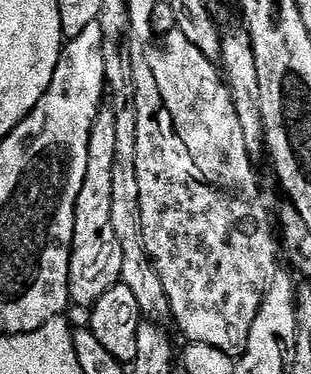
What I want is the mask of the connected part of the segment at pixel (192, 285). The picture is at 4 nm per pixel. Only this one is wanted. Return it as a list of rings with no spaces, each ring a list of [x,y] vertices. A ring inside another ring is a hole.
[[[178,29],[164,34],[161,41],[163,44],[160,45],[159,52],[156,55],[154,52],[149,59],[149,72],[151,71],[151,83],[155,86],[155,92],[152,93],[147,107],[146,103],[140,106],[137,127],[137,177],[141,185],[143,247],[147,250],[147,256],[151,258],[156,273],[161,277],[161,285],[165,289],[167,300],[171,302],[170,318],[175,318],[180,333],[185,337],[184,340],[187,343],[213,345],[213,349],[221,349],[228,353],[241,353],[247,348],[253,323],[257,321],[263,299],[267,295],[267,287],[280,270],[281,247],[277,242],[277,231],[276,228],[275,231],[271,228],[271,215],[267,212],[263,191],[259,188],[259,175],[251,164],[251,151],[247,148],[249,136],[241,129],[241,121],[237,121],[237,109],[233,105],[231,89],[227,86],[220,68],[218,71],[212,59]]]

